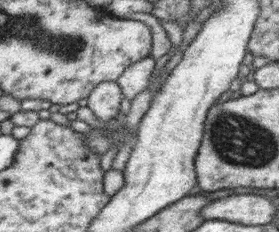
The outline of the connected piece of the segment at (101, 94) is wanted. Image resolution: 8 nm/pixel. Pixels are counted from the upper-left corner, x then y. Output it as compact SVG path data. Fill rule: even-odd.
M101 81L86 97L86 107L91 110L97 121L107 123L117 114L122 97L116 81Z

